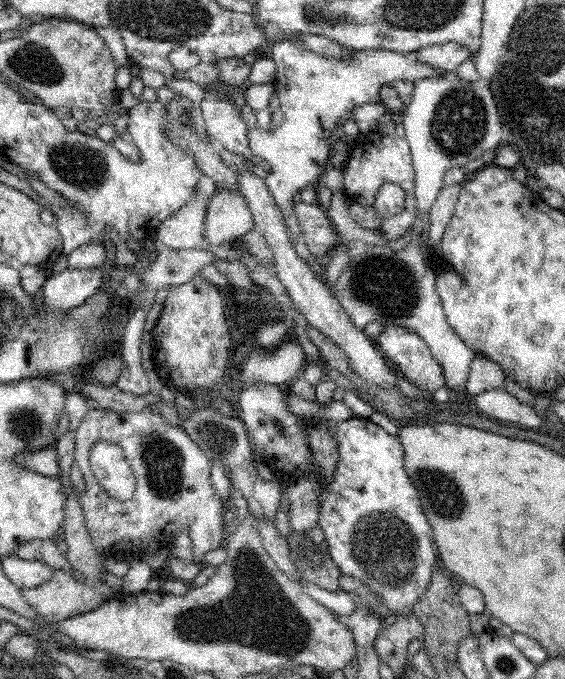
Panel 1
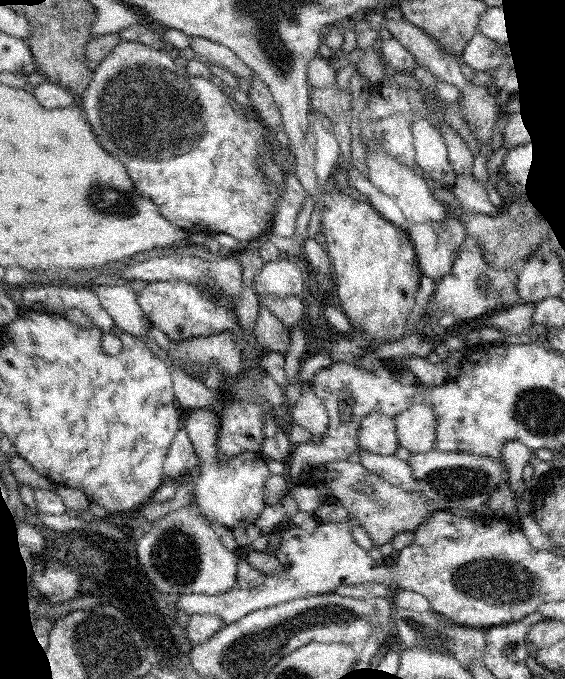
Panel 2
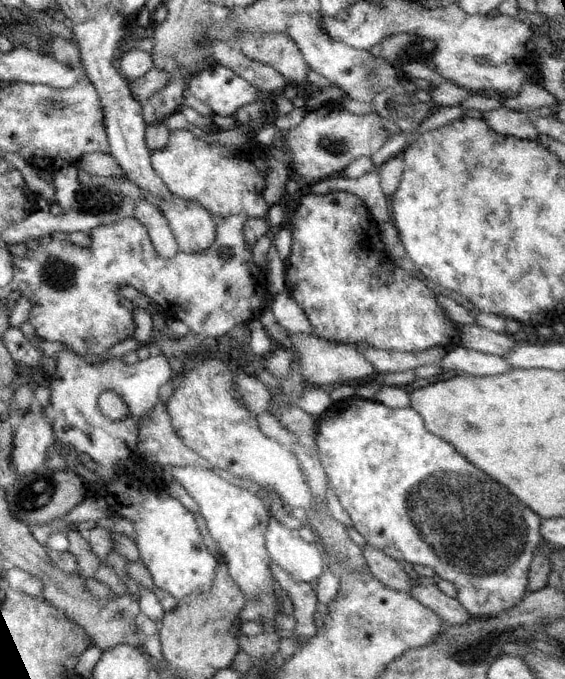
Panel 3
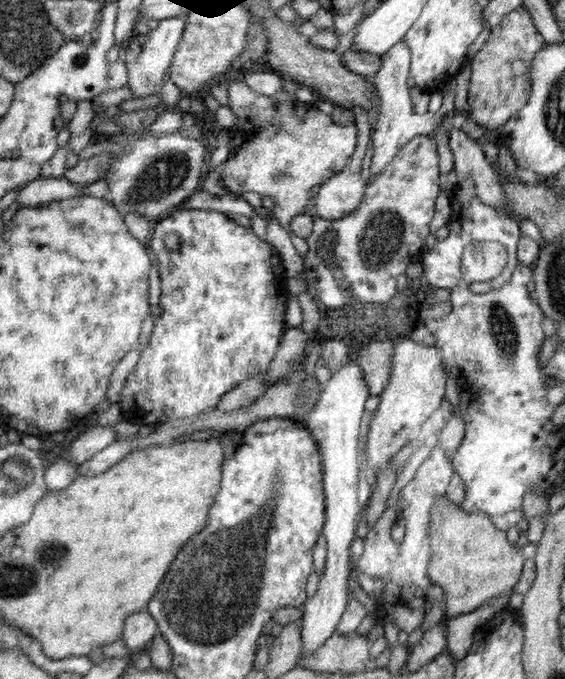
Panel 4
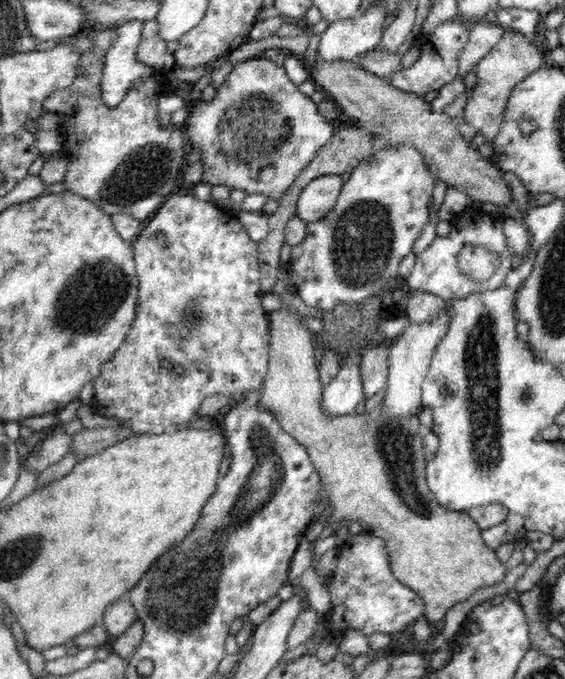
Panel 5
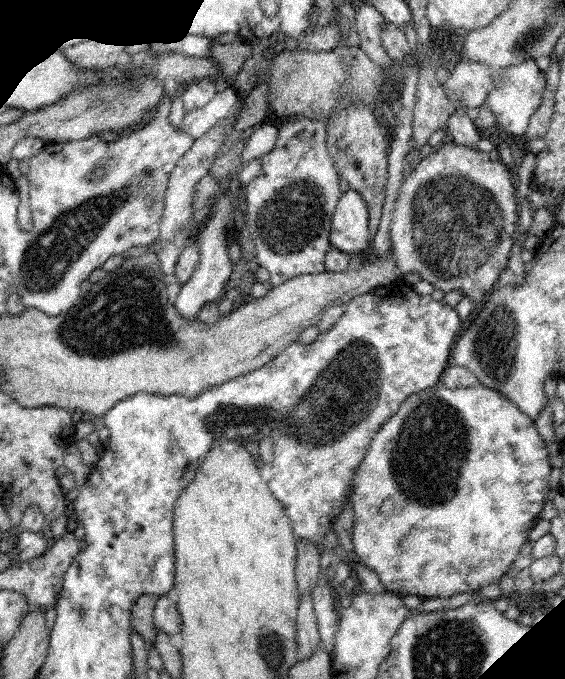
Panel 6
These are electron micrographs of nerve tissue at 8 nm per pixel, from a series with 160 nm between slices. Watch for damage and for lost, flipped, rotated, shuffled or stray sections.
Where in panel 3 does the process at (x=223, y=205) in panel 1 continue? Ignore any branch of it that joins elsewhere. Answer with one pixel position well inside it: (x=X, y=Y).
(x=194, y=229)

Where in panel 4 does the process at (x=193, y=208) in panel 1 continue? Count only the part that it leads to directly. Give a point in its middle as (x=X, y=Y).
(x=395, y=125)

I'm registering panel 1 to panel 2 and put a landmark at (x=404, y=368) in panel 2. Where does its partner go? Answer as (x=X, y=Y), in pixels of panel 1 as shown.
(x=189, y=259)

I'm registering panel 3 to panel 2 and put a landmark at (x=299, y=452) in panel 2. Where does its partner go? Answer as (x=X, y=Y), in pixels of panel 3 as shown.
(x=265, y=211)

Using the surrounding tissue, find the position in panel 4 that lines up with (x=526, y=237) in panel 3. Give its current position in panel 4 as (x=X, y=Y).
(x=30, y=340)

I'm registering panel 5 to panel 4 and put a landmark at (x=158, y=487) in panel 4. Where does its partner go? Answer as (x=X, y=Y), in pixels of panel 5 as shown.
(x=136, y=478)

